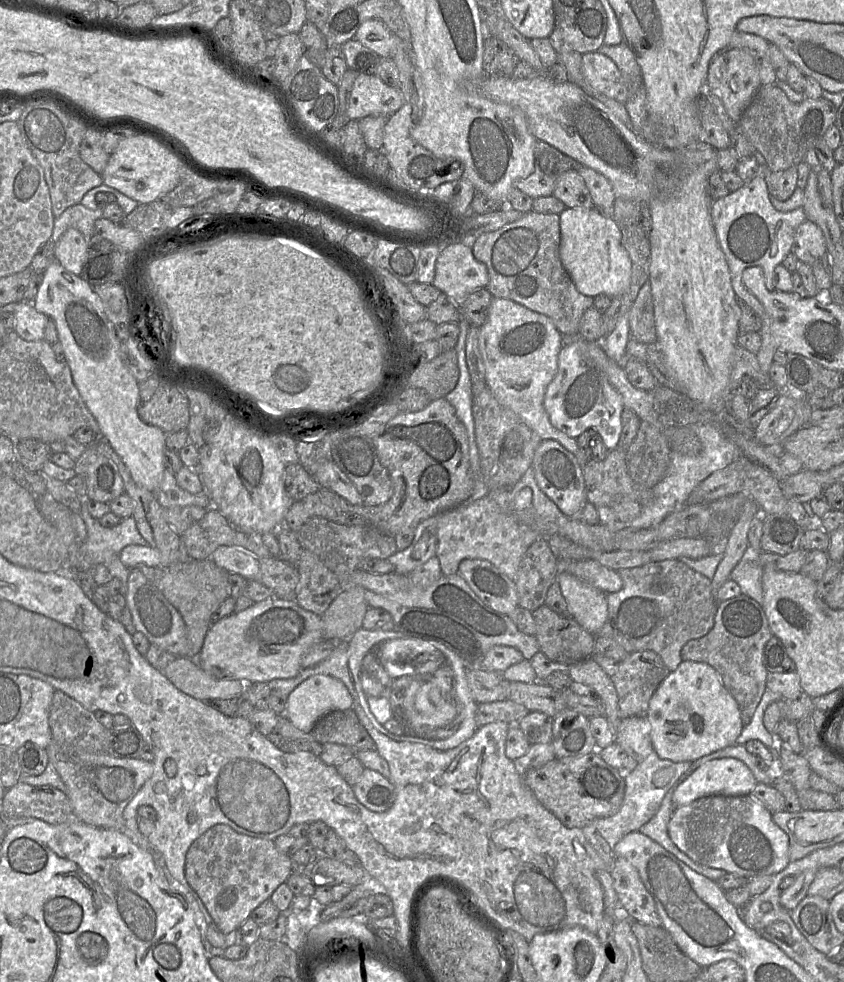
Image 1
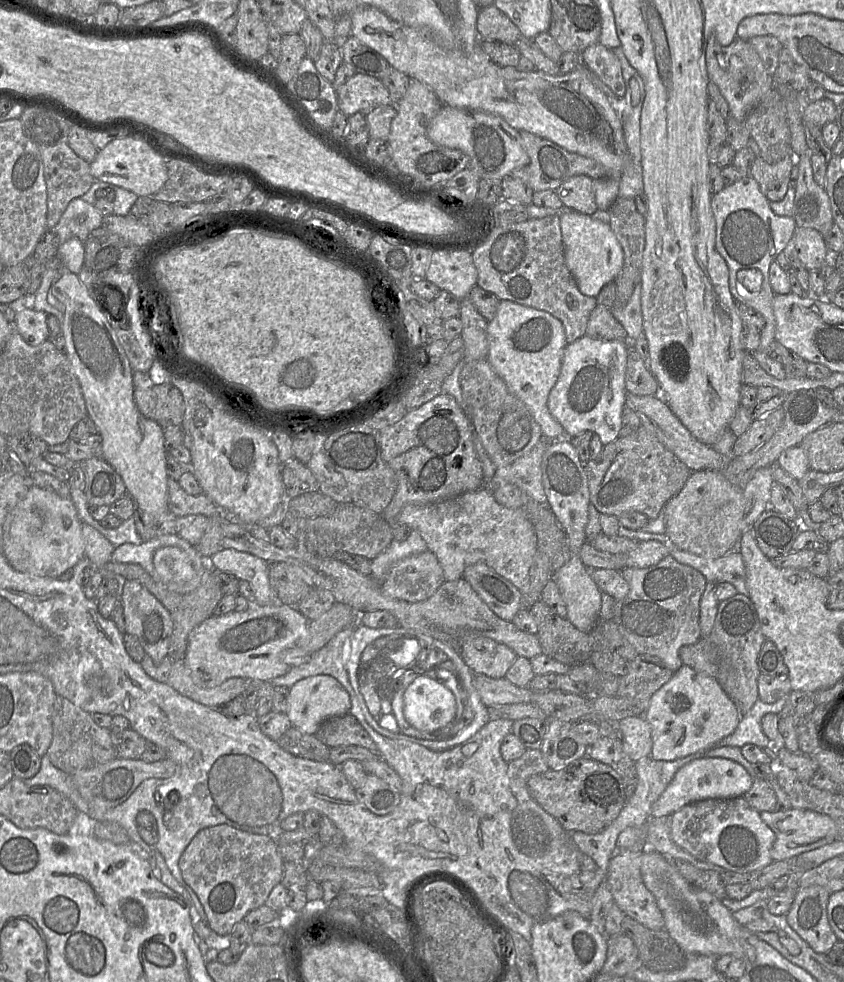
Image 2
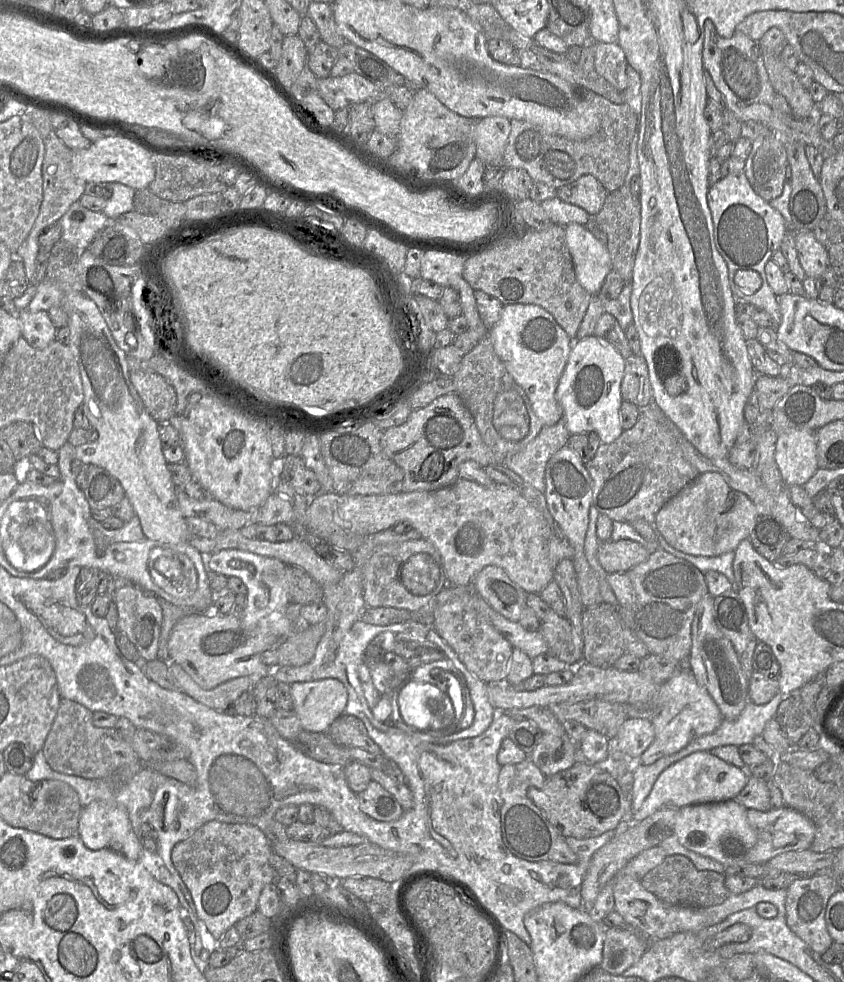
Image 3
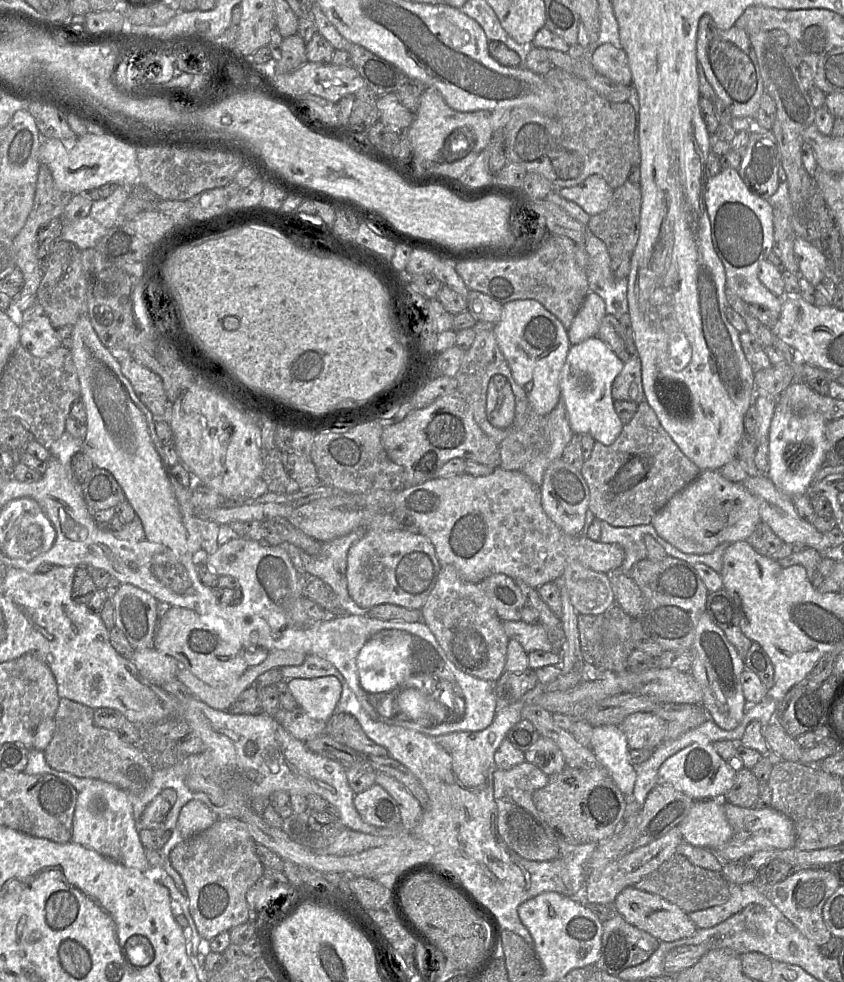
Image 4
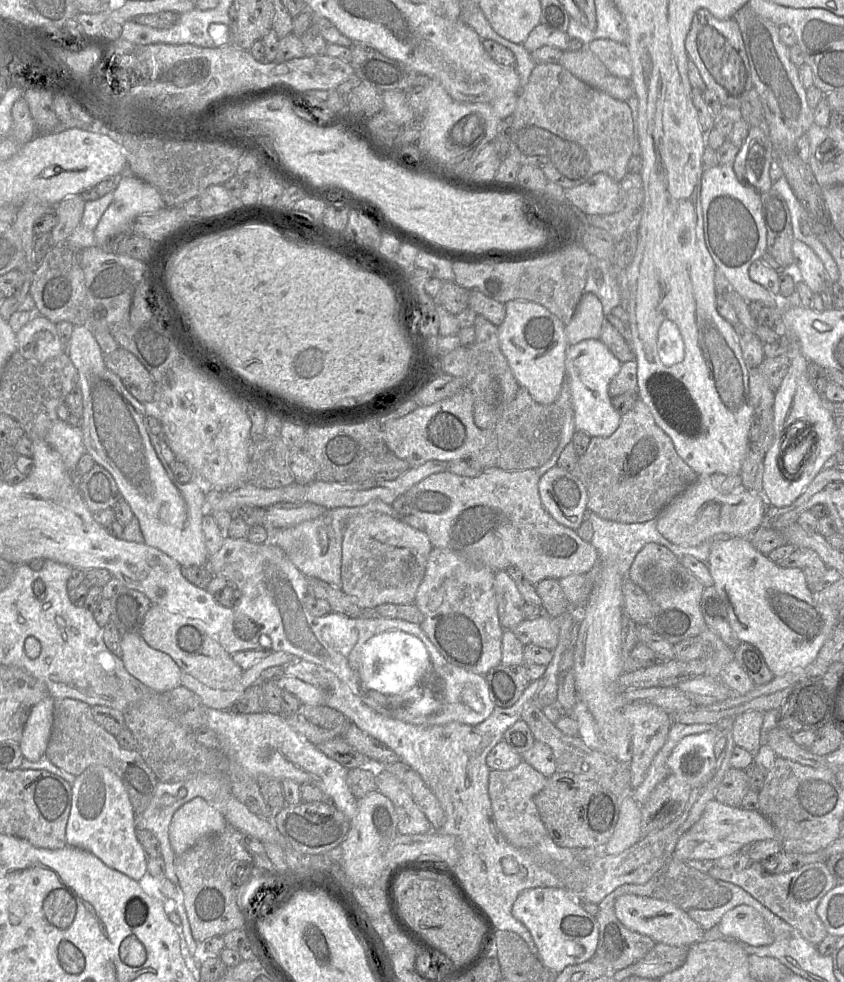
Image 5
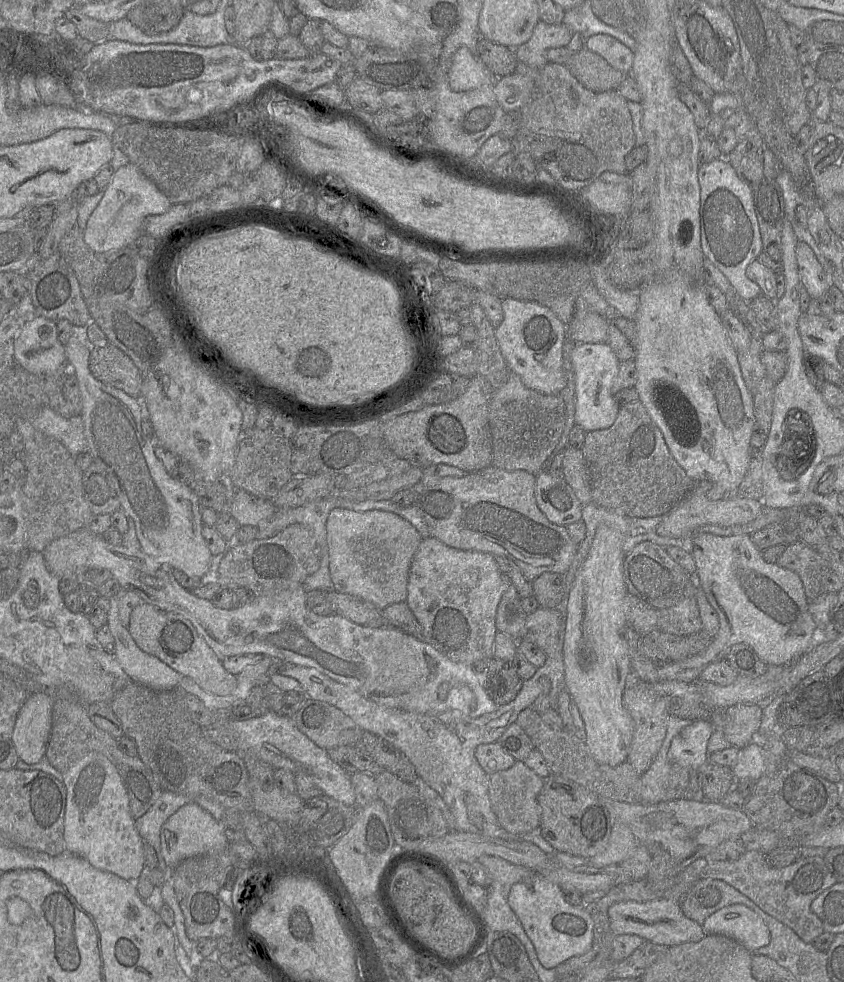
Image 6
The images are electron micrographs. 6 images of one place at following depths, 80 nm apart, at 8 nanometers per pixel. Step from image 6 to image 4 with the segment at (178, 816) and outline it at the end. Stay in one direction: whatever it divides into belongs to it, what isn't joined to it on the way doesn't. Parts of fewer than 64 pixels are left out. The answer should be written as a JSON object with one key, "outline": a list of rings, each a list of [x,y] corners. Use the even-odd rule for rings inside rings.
{"outline":[[[191,800],[182,807],[177,828],[183,839],[189,839],[211,827],[217,820],[218,816],[207,805],[199,800]]]}

